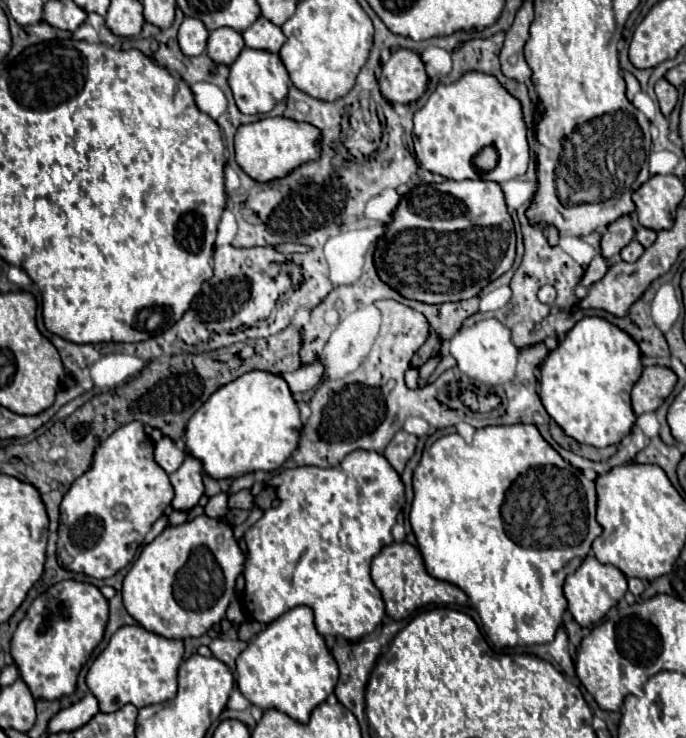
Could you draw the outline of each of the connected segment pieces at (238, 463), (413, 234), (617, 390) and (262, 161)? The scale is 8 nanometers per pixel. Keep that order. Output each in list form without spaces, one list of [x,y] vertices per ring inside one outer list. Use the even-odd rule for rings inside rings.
[[[252,370],[220,386],[192,416],[186,426],[186,446],[192,456],[202,460],[204,472],[212,478],[238,478],[256,470],[276,470],[294,452],[300,438],[300,410],[286,380],[280,374]]]
[[[446,180],[440,184],[422,184],[400,196],[384,236],[378,240],[374,266],[384,284],[400,296],[424,304],[458,302],[476,296],[484,286],[512,268],[516,256],[514,222],[506,210],[502,190],[488,180]]]
[[[586,316],[566,334],[540,370],[540,398],[546,412],[580,444],[606,448],[618,444],[634,426],[630,390],[642,374],[640,348],[604,318]]]
[[[270,116],[252,124],[242,124],[236,132],[236,162],[256,182],[272,182],[288,176],[294,168],[320,158],[320,128],[296,122],[286,116]]]

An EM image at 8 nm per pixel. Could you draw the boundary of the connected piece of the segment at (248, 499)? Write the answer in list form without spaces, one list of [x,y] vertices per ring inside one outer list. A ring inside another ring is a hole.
[[[240,490],[230,496],[230,508],[242,508],[242,510],[252,510],[254,508],[254,496],[250,490]]]

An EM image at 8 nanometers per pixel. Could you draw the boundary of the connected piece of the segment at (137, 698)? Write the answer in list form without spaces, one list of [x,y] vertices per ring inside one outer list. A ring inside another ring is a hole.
[[[140,624],[118,628],[108,646],[92,662],[86,684],[100,702],[100,712],[114,712],[124,704],[136,704],[138,708],[148,704],[160,704],[176,696],[178,666],[184,656],[182,640],[168,640],[160,634],[144,630]]]

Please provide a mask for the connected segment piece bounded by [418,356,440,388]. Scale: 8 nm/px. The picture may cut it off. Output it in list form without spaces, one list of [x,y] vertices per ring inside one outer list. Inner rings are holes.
[[[434,356],[434,358],[430,358],[424,366],[420,366],[420,368],[418,368],[418,374],[420,374],[418,388],[424,388],[424,386],[426,386],[426,382],[428,382],[430,374],[434,372],[434,368],[436,368],[436,364],[438,364],[438,362],[440,362],[440,356]]]

